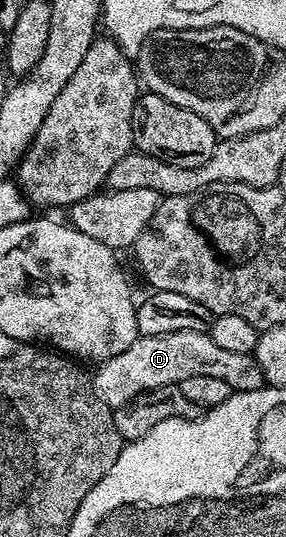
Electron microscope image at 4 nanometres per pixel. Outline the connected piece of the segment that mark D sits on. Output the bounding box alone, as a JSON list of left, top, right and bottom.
[92,331,264,409]

